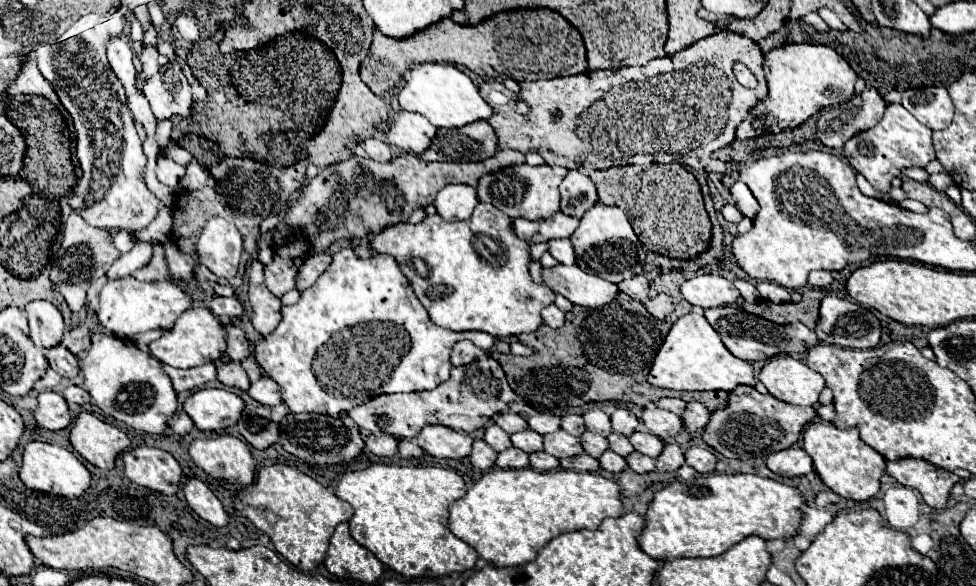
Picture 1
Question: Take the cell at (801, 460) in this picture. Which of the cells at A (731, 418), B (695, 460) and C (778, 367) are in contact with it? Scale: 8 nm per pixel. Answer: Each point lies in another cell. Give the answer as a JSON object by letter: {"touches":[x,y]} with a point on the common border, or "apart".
{"A":{"touches":[780,450]},"B":"apart","C":"apart"}

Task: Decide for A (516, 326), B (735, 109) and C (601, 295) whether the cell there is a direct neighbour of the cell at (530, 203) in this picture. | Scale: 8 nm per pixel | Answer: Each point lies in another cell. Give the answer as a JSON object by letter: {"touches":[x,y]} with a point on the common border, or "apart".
{"A":{"touches":[498,208]},"B":{"touches":[556,165]},"C":"apart"}

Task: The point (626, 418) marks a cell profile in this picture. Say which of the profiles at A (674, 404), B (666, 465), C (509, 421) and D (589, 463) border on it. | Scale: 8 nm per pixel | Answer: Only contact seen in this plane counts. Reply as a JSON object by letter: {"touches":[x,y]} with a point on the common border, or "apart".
{"A":"apart","B":"apart","C":"apart","D":"apart"}

